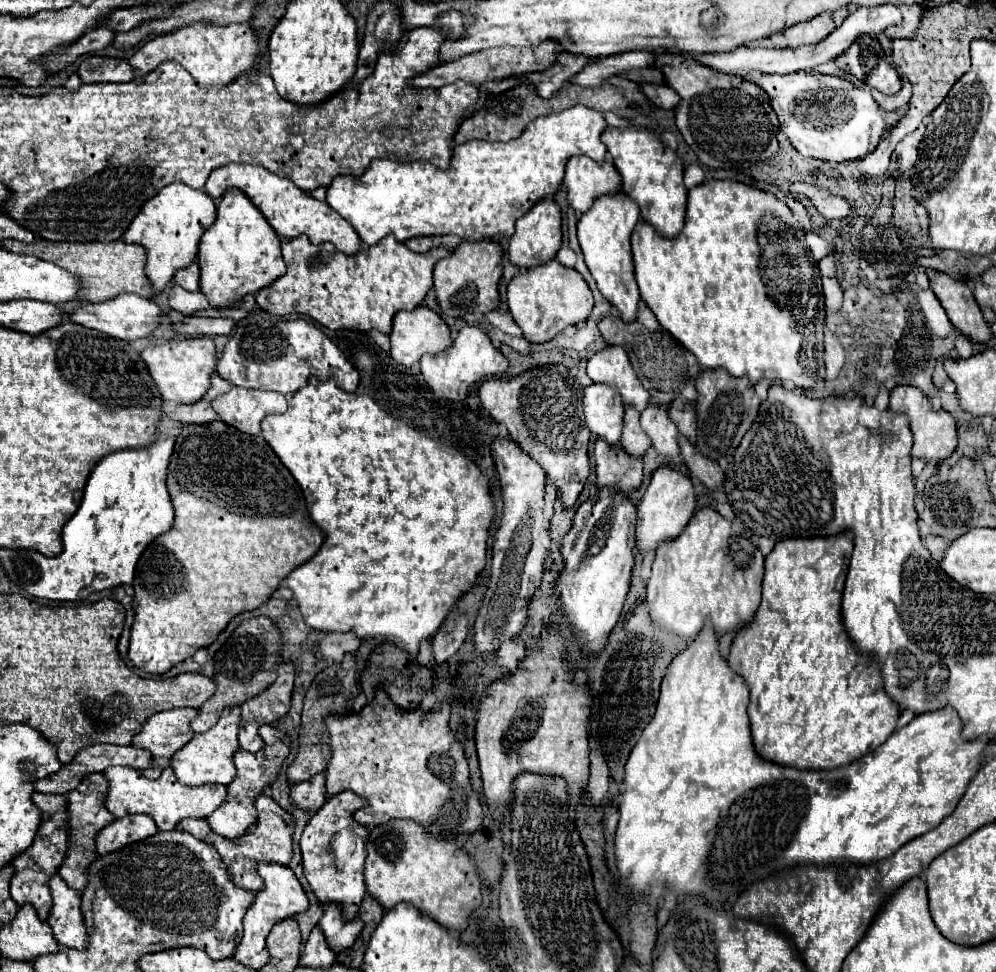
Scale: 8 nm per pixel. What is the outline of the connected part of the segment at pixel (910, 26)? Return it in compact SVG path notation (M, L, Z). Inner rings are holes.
M903 4L899 8L901 8L901 14L903 14L903 22L897 24L897 26L889 26L885 30L885 34L889 38L909 38L919 26L919 16L923 12L923 6L919 6L919 4L915 4L915 6Z

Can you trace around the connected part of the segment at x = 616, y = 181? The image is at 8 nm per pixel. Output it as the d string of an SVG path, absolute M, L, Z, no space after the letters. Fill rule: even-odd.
M573 156L565 170L567 200L581 216L593 200L603 194L615 194L621 188L621 174L613 162L595 162L587 156Z

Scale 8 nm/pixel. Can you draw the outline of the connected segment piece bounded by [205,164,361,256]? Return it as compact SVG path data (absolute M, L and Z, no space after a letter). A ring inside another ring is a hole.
M249 164L221 166L211 172L205 184L205 192L209 192L209 196L213 196L215 200L221 198L231 188L239 188L259 208L259 212L265 216L265 220L279 236L297 238L301 234L307 234L313 244L333 242L343 254L349 254L349 256L361 248L361 240L357 232L327 202L315 200L311 194L303 192L287 178L279 178L277 174L271 174L261 166L249 166Z

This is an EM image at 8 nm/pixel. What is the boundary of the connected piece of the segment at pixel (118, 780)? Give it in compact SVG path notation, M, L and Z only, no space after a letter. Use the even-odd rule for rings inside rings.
M111 766L105 770L109 780L109 798L107 808L117 818L127 814L147 814L155 820L159 830L173 830L185 818L207 818L215 812L227 798L227 788L221 784L205 784L205 786L183 786L173 776L173 770L163 770L159 780L149 780L141 772L127 766Z

